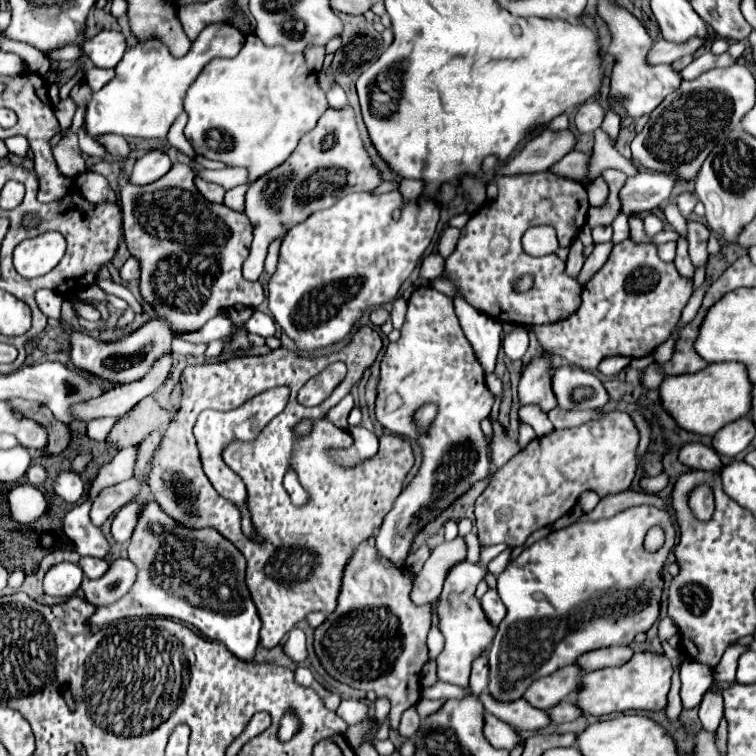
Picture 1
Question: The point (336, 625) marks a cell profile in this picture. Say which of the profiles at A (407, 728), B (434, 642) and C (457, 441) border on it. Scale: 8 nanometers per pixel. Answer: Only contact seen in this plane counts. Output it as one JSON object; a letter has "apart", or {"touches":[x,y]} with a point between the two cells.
{"A":{"touches":[401,715]},"B":{"touches":[427,644]},"C":{"touches":[382,554]}}

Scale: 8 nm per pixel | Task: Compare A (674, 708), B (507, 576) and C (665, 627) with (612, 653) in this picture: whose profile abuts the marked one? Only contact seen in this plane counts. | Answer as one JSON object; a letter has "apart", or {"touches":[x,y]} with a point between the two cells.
{"A":"apart","B":{"touches":[600,648]},"C":"apart"}

